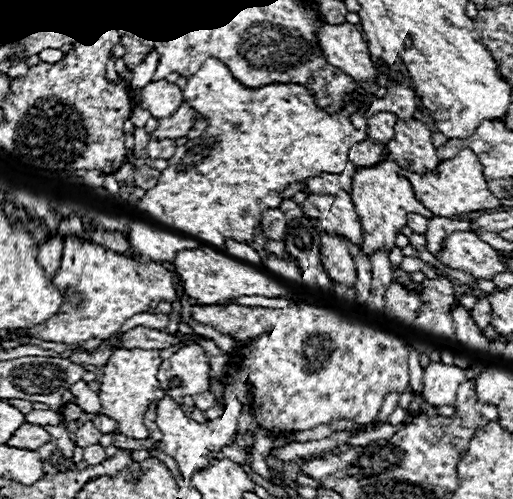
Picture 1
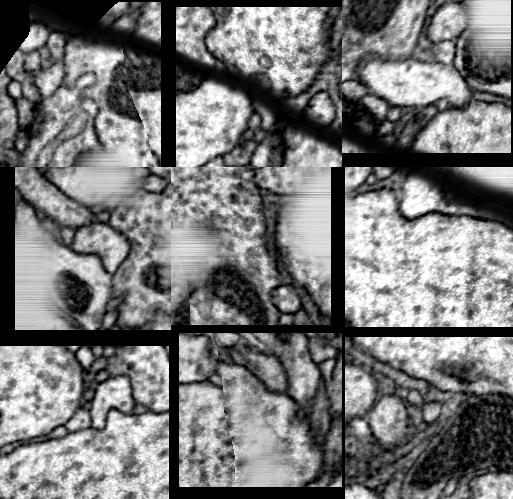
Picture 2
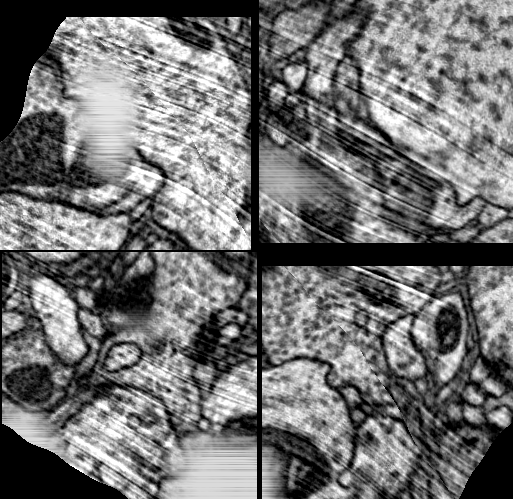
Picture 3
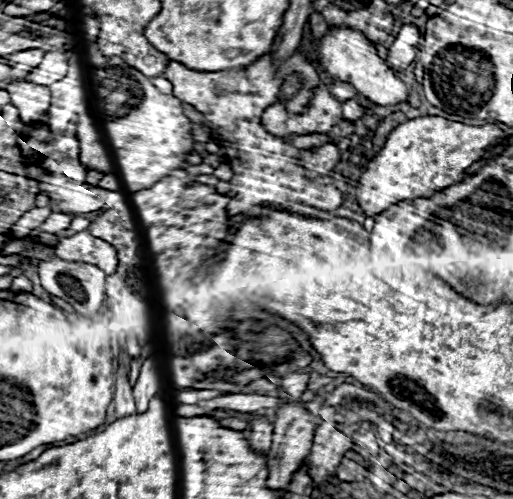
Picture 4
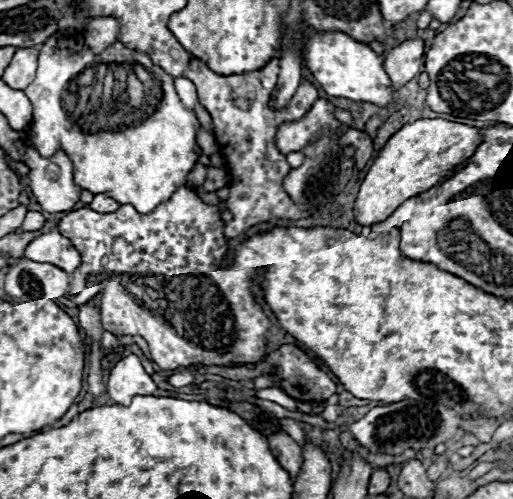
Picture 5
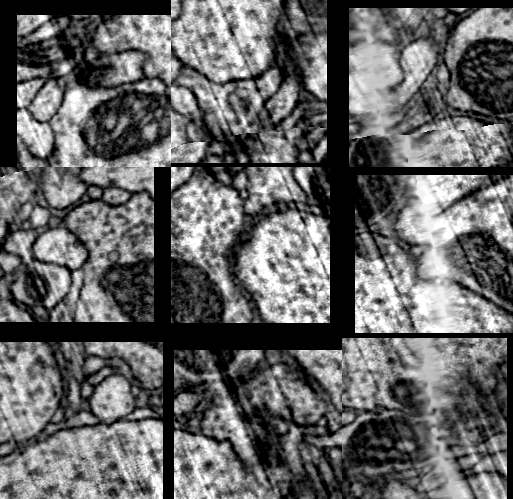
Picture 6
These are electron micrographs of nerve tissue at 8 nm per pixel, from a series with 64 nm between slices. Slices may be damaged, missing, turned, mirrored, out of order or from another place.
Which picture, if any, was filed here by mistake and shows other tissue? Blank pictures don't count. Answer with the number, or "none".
1

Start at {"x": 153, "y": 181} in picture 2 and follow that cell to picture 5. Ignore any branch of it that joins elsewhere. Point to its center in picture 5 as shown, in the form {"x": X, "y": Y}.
{"x": 104, "y": 204}

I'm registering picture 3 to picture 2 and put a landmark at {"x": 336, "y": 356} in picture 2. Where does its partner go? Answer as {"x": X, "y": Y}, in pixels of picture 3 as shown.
{"x": 284, "y": 66}

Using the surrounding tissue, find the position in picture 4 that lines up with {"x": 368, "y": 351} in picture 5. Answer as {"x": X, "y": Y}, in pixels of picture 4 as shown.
{"x": 350, "y": 335}

